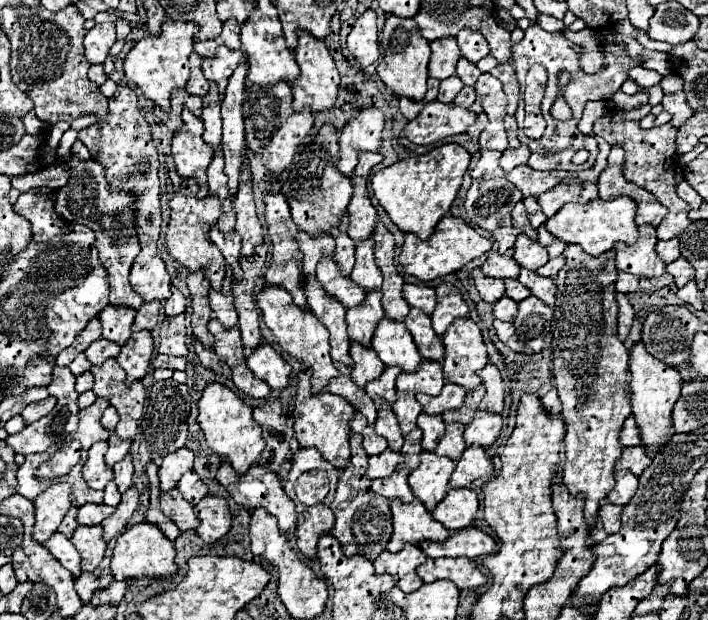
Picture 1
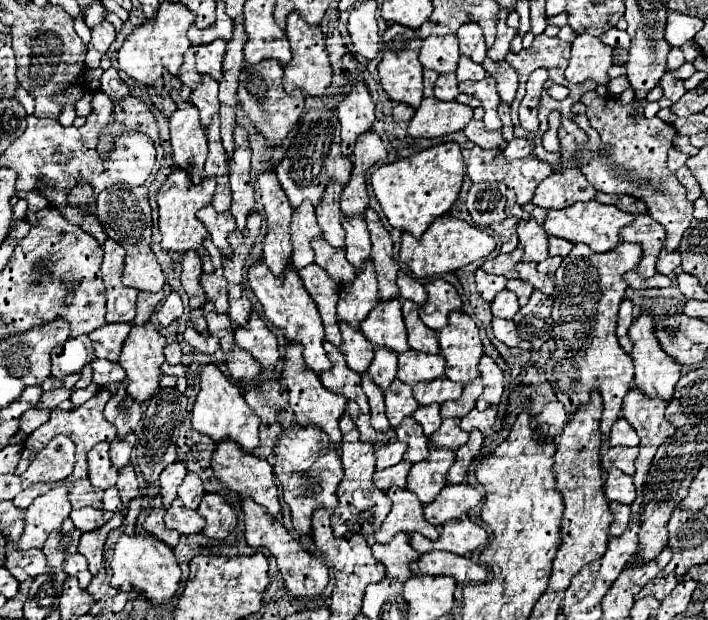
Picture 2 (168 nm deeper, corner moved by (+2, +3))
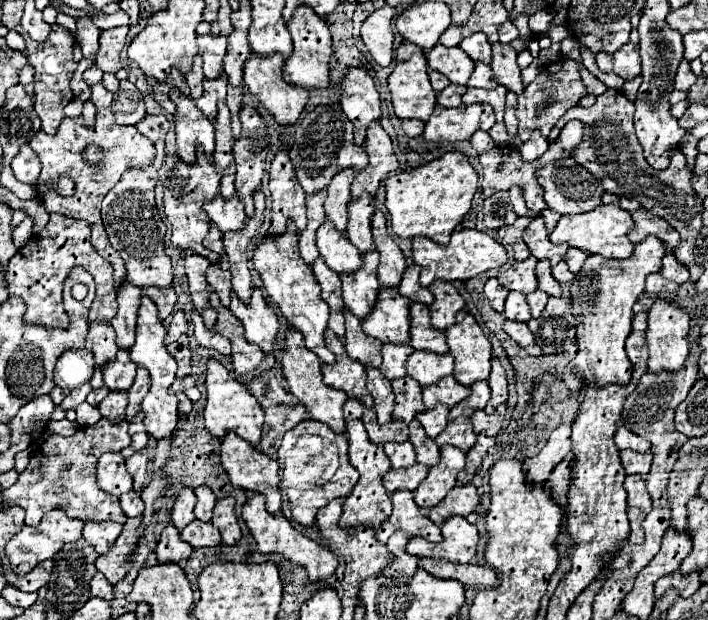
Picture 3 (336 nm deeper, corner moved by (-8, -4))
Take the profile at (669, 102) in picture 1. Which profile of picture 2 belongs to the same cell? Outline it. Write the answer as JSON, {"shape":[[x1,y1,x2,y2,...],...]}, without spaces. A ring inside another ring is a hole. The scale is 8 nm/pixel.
{"shape":[[667,71,667,73,663,75,663,79,661,79,659,85,661,85,661,89,665,91,665,97,669,97,673,103,677,103,677,101,687,93,687,89,685,89,685,85,683,85,683,79,673,77,671,71]]}

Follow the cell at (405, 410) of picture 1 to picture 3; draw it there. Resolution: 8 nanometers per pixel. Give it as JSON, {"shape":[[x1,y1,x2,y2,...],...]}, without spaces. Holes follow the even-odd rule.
{"shape":[[405,376,401,380,393,380,393,394,395,394,395,410,393,410,393,418,395,420,403,420,403,422,411,422,419,412,425,410,425,404,421,400,421,386]]}

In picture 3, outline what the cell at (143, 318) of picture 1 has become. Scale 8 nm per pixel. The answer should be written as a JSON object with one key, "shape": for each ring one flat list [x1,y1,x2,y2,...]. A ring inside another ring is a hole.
{"shape":[[171,286,169,288,145,288,143,292,145,292,147,298,151,298,157,304,161,320,165,320,175,310,177,294,175,294,175,290]]}

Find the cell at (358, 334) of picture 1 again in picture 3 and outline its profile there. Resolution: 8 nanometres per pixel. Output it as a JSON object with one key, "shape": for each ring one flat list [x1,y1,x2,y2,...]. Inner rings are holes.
{"shape":[[367,252,363,254,363,266,361,270,353,274,343,274,343,300,345,308,355,314,359,320,365,320,373,306,377,304,379,296,379,280,377,280,377,266,379,266,379,252]]}

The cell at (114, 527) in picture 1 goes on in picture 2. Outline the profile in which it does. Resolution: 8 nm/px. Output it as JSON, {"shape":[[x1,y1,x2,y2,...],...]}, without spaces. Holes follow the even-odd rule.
{"shape":[[127,463,125,467,121,467,117,489,119,489,121,501,123,501,123,513,125,513,129,501,133,497,137,497,137,493,139,493,139,483,137,483,137,477,135,477,135,471,133,471,133,465,131,463]]}

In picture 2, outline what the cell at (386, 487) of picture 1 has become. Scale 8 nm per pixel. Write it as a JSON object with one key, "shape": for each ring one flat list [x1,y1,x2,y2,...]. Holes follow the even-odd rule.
{"shape":[[401,461,401,463,393,465,393,467,383,469,383,471,375,471,373,483,375,483,375,487,381,489,381,491,385,491,385,489,389,489,389,487,393,487,393,485,397,485,397,487,403,489,409,469,411,469,411,465,409,465,407,461]]}

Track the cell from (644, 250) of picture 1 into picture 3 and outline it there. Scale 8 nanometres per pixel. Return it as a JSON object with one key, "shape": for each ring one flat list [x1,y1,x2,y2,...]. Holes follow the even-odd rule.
{"shape":[[645,208,635,210,631,216,635,222,635,228,629,232,629,240,633,244,637,244,639,240,643,240,647,236,657,236,665,244,667,252,673,252,679,246,677,230,671,228,663,218,657,218,653,212,649,212]]}

